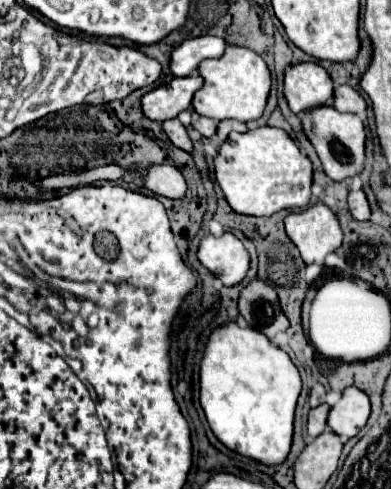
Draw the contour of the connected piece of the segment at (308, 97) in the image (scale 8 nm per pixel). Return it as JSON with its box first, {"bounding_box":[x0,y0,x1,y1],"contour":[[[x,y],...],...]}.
{"bounding_box":[284,62,334,114],"contour":[[[304,62],[286,68],[284,96],[294,114],[328,106],[334,96],[334,82],[330,74],[316,62]]]}

